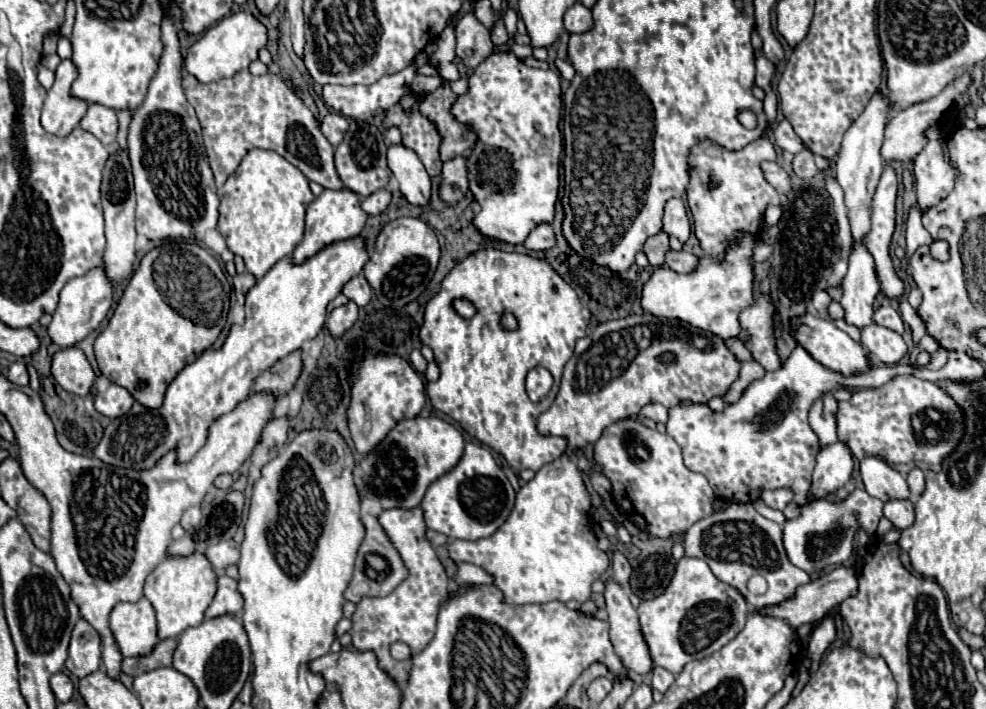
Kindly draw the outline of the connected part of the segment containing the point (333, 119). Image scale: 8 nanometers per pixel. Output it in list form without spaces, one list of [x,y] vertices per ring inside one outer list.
[[[328,113],[324,119],[322,119],[322,133],[324,133],[324,137],[334,145],[334,147],[338,147],[340,143],[342,143],[342,139],[344,139],[344,135],[346,135],[346,131],[348,131],[348,121],[346,121],[346,117],[342,117],[342,115],[336,115],[336,113]]]

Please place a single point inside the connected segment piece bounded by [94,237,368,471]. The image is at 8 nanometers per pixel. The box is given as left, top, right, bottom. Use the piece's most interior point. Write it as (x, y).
(286, 307)

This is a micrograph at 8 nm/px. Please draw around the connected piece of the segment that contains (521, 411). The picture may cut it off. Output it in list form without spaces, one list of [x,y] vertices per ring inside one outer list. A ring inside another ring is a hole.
[[[498,249],[476,251],[468,255],[464,261],[460,261],[444,277],[440,293],[434,295],[426,305],[420,339],[424,345],[428,345],[434,351],[436,363],[440,367],[440,379],[428,383],[426,393],[438,411],[450,415],[454,421],[458,421],[464,427],[468,435],[476,437],[480,443],[504,455],[504,459],[514,471],[524,471],[524,469],[538,471],[542,465],[562,455],[564,439],[548,439],[538,435],[536,417],[554,403],[560,387],[562,369],[572,357],[576,339],[586,335],[588,323],[590,323],[590,311],[580,303],[576,291],[572,291],[572,287],[568,287],[568,283],[564,283],[564,279],[560,279],[546,261],[530,255],[506,253]],[[454,297],[470,299],[478,307],[478,313],[470,321],[456,317],[452,309]],[[502,311],[510,311],[516,315],[518,319],[516,331],[506,331],[500,327],[498,317]],[[536,365],[546,367],[554,377],[554,385],[550,393],[538,405],[532,403],[524,391],[526,373]]]

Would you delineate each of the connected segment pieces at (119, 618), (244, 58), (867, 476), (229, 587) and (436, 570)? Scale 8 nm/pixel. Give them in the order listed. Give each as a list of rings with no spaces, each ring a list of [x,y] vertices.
[[[142,597],[136,603],[118,603],[110,613],[110,631],[122,655],[148,655],[158,643],[152,603]]]
[[[234,13],[224,17],[220,23],[210,27],[186,53],[186,71],[194,75],[200,83],[212,83],[232,77],[236,71],[248,69],[250,61],[258,57],[258,49],[266,45],[266,27],[248,13]]]
[[[866,457],[860,461],[860,473],[862,481],[866,485],[866,491],[880,499],[880,501],[892,501],[892,499],[906,499],[908,497],[908,485],[902,473],[892,469],[886,461],[878,457]]]
[[[220,573],[216,579],[218,591],[214,595],[212,605],[206,609],[206,619],[214,619],[214,617],[222,617],[222,615],[234,615],[238,617],[242,611],[242,597],[238,593],[238,581],[228,577],[226,573]]]
[[[420,507],[416,511],[400,511],[400,509],[388,509],[382,511],[378,517],[382,529],[386,531],[390,543],[400,553],[408,577],[388,595],[388,597],[372,597],[362,599],[356,605],[356,611],[352,615],[352,645],[358,651],[372,651],[378,659],[378,667],[396,683],[404,685],[410,675],[412,661],[396,661],[390,655],[390,645],[394,641],[404,641],[410,645],[412,653],[420,653],[434,637],[436,633],[436,617],[440,607],[444,605],[448,597],[448,577],[444,567],[440,565],[432,545],[426,539],[426,523],[422,517]]]

